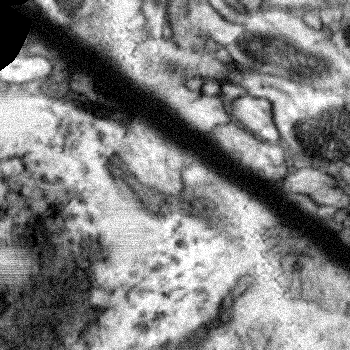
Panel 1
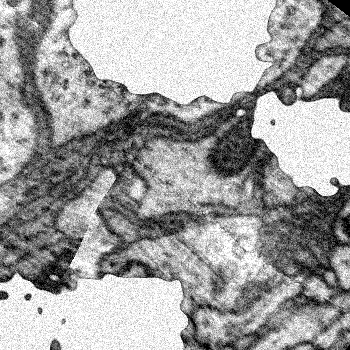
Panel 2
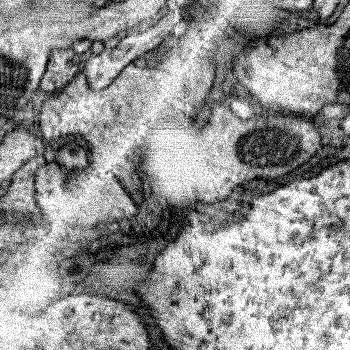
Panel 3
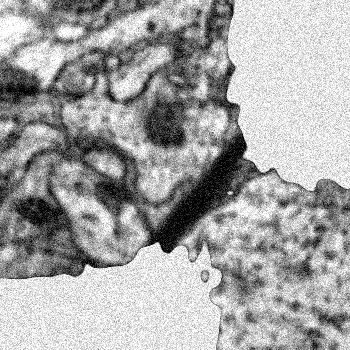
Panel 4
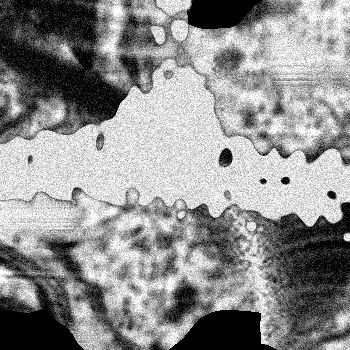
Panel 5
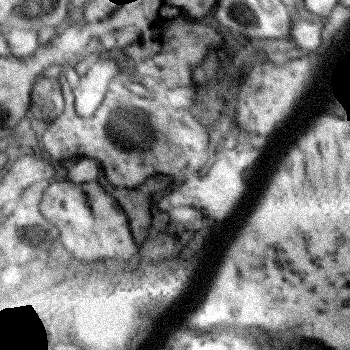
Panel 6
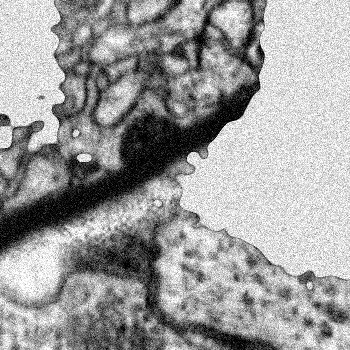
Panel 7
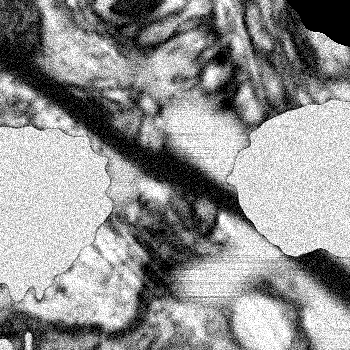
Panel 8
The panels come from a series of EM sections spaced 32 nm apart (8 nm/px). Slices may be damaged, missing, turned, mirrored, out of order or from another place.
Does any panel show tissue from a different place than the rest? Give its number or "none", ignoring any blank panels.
5

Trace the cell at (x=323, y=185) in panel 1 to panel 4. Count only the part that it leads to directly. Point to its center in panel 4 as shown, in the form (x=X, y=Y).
(x=38, y=137)

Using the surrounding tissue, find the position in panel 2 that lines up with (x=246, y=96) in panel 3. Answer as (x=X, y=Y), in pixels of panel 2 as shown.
(x=258, y=186)

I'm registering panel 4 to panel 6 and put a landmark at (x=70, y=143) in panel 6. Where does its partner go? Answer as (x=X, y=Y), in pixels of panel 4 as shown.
(x=93, y=124)

